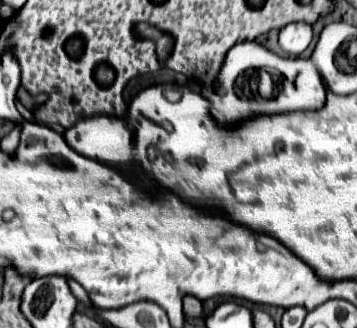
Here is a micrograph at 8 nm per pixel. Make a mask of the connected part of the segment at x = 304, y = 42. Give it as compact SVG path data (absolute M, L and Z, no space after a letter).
M304 21L288 23L280 31L280 47L288 55L300 55L312 43L312 25Z

